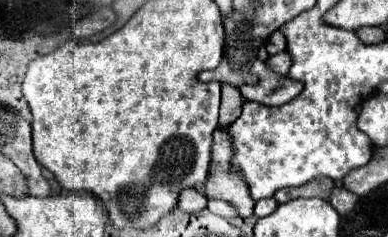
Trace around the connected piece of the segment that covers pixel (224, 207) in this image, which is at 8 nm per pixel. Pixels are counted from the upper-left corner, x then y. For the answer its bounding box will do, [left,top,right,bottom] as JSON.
[207,198,239,218]

